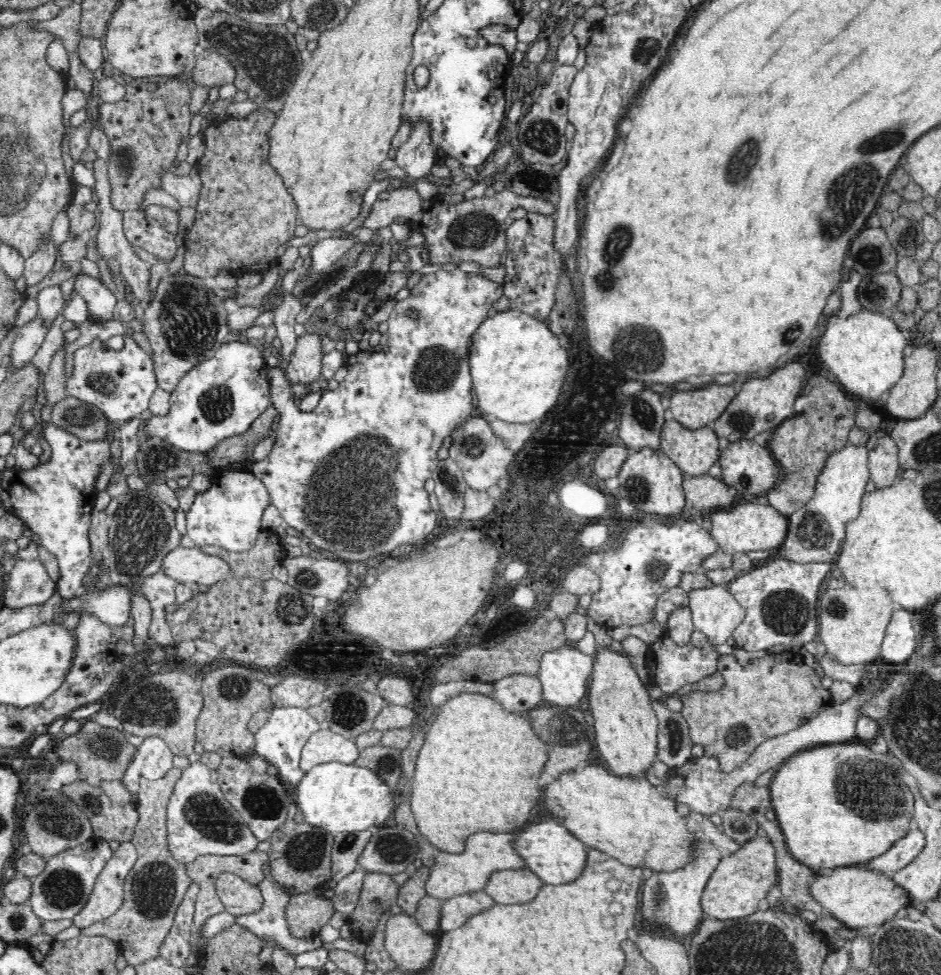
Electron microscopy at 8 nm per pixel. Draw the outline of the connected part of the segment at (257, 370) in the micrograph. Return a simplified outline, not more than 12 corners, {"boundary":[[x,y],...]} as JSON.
{"boundary":[[236,339],[141,425],[209,454],[270,406],[261,346]]}

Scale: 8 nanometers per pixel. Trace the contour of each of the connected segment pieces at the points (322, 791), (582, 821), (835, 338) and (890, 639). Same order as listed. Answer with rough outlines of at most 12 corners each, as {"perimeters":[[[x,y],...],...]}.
{"perimeters":[[[320,762],[296,786],[305,822],[331,833],[392,823],[378,774]],[[598,764],[548,784],[553,818],[645,875],[699,838],[666,791]],[[832,315],[820,359],[873,407],[902,376],[907,340],[890,316]],[[895,608],[880,652],[900,664],[915,654],[916,631],[907,610]]]}

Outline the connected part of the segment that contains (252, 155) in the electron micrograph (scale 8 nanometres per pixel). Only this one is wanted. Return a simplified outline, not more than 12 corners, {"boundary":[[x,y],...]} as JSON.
{"boundary":[[271,110],[205,130],[184,272],[278,264],[298,211]]}

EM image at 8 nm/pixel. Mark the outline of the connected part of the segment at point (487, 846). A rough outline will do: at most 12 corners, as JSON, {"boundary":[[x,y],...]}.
{"boundary":[[472,832],[442,852],[426,892],[478,892],[492,872],[526,868],[514,834]]}

